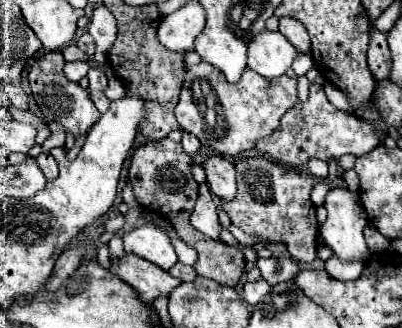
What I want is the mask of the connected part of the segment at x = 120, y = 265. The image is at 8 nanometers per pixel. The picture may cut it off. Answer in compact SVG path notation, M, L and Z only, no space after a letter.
M137 255L111 259L111 263L111 273L115 273L121 281L131 285L139 293L139 299L147 305L151 305L159 295L169 295L175 287L181 285L179 279L171 277L167 271Z

